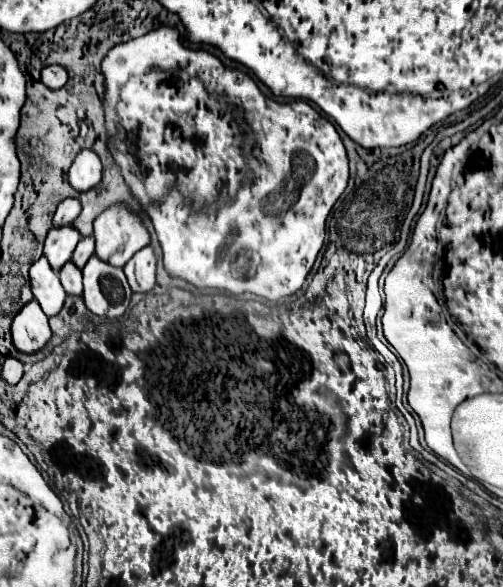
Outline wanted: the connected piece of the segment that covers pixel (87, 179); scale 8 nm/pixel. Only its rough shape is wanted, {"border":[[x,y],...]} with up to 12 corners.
{"border":[[82,149],[68,181],[76,191],[88,191],[102,179],[100,157]]}

